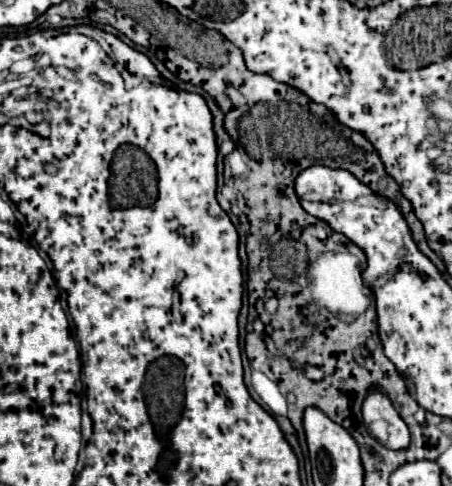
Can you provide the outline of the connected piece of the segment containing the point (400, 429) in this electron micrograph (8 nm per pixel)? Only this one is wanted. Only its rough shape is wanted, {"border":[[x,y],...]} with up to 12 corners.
{"border":[[375,385],[363,401],[363,421],[381,445],[405,449],[409,429]]}

